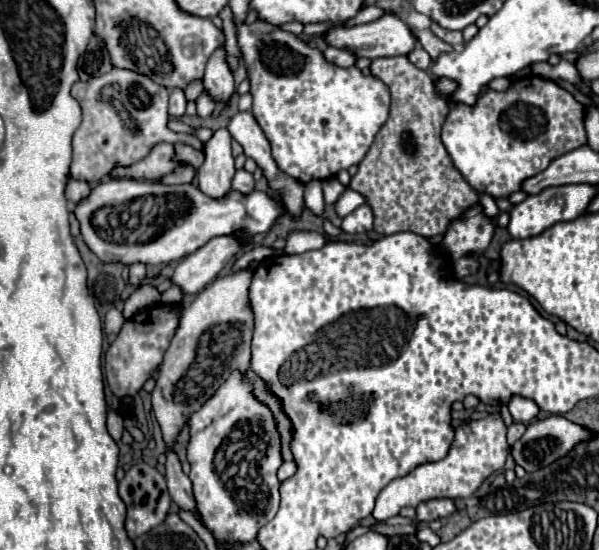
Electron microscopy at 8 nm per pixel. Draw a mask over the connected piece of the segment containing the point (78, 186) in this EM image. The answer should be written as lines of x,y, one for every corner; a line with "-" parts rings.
74,178
68,180
68,184
66,184
66,198
68,198
70,204
76,204
78,200
82,200
82,196
86,196
86,192
90,192
88,182
74,180

